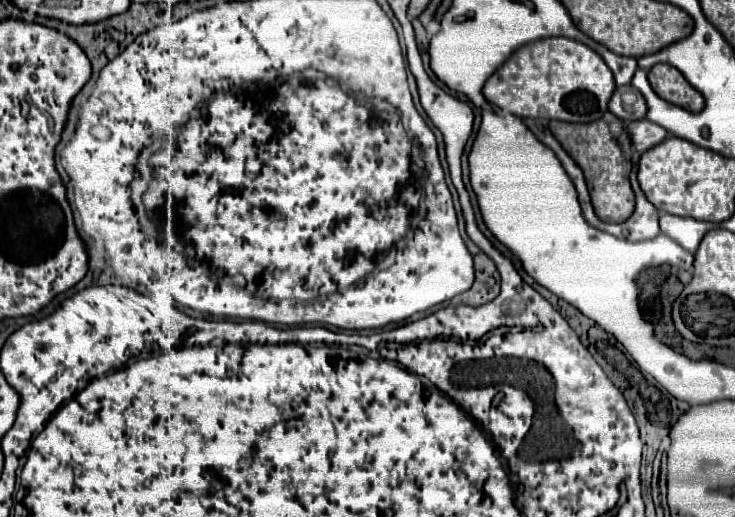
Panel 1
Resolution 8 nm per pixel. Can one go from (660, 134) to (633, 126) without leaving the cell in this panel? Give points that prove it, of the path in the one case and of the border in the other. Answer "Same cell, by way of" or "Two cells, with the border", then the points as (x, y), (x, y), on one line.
Same cell, by way of (644, 124)

